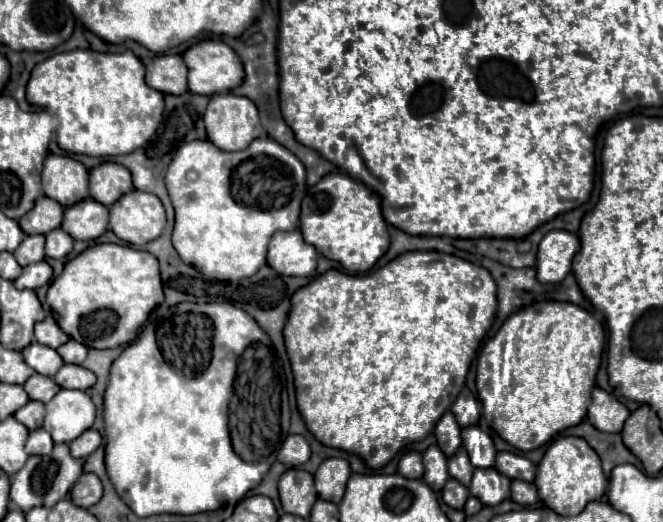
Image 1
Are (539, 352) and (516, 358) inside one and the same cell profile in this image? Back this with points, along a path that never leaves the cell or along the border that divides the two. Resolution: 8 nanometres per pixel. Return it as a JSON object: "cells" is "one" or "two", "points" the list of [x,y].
{"cells":"one","points":[[516,366]]}

